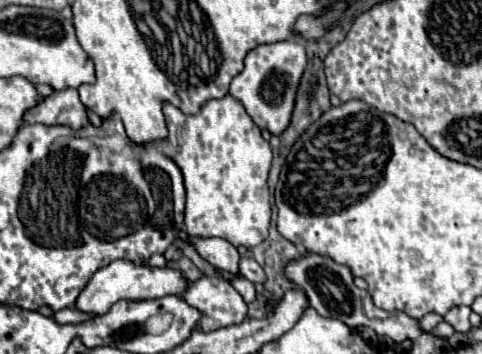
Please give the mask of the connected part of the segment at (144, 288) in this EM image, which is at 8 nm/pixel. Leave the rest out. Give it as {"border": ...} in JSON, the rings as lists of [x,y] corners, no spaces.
{"border":[[[113,260],[109,266],[99,268],[89,284],[81,290],[81,296],[77,296],[77,304],[75,308],[79,312],[87,312],[87,314],[105,314],[117,300],[153,300],[153,298],[161,298],[167,294],[177,294],[183,292],[187,288],[187,280],[183,278],[181,272],[173,270],[173,268],[149,268],[145,264],[135,266],[127,260]]]}

